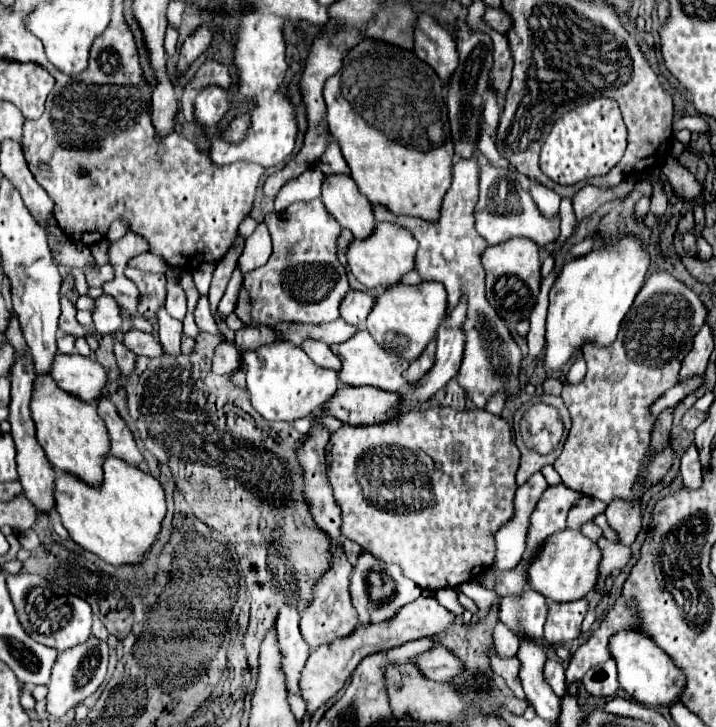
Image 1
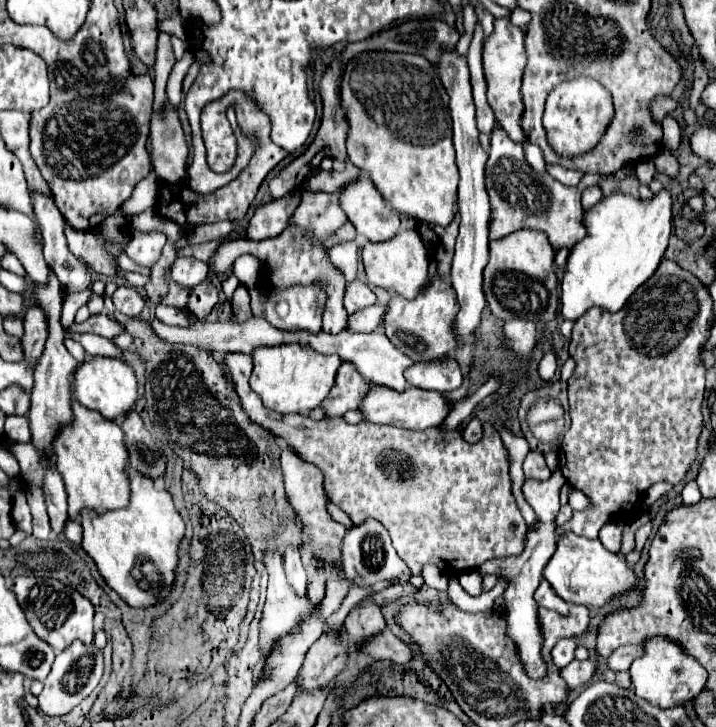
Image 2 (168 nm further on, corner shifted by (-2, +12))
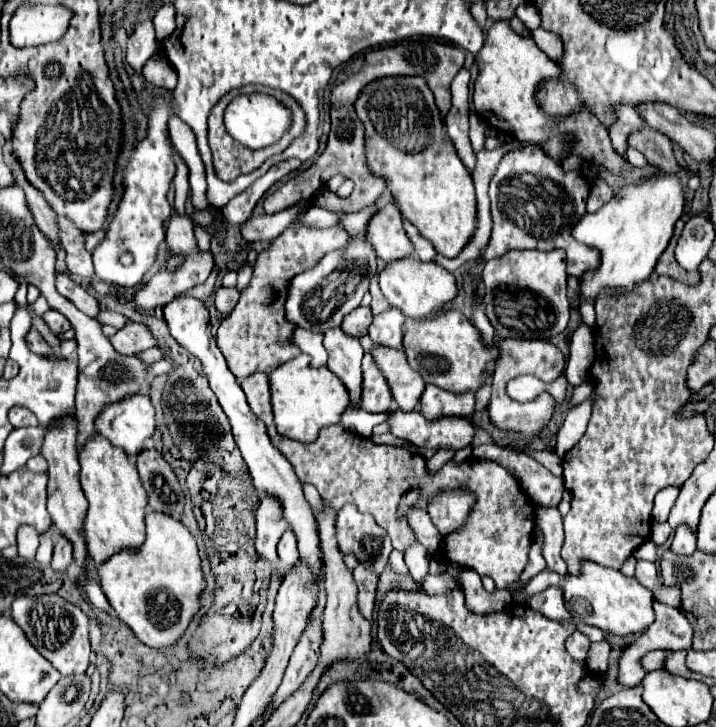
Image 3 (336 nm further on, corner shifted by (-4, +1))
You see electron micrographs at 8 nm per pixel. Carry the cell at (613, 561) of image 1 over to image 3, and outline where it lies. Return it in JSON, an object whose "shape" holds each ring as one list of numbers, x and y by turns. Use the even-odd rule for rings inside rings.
{"shape":[[658,523,658,525,652,527,652,535,650,535,650,539,652,539,656,545,662,545,662,543,670,537,670,533,672,533,672,529,670,529,668,523]]}

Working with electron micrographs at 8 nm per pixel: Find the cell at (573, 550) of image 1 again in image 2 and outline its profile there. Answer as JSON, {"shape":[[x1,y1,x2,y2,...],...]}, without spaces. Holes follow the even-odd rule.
{"shape":[[564,532,564,536,558,538,556,552,544,568,544,578,552,584,554,592,562,600,584,606,604,606,614,594,636,586,636,576,626,566,626,560,606,550,600,540,580,538,574,532]]}

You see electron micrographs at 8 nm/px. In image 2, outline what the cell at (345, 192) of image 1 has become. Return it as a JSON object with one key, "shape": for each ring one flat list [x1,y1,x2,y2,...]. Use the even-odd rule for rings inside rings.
{"shape":[[358,176,354,182,348,182,338,192,338,198,348,220,366,240,388,240,400,230,400,220,392,220,392,208,368,176]]}

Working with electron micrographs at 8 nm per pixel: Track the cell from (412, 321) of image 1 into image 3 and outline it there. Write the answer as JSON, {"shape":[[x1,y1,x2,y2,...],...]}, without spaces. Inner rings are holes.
{"shape":[[446,311,430,319,408,319,404,325,404,353,412,369,416,369,426,383,438,385,450,393,478,391,492,379,490,363,498,359,498,345,484,343,480,331,460,313]]}

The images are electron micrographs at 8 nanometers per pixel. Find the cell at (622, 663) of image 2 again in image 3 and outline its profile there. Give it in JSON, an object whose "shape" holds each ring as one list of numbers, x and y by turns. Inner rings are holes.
{"shape":[[650,651,648,655,644,655,642,665,646,671,656,671,656,669,664,669,664,661,668,657,668,651]]}

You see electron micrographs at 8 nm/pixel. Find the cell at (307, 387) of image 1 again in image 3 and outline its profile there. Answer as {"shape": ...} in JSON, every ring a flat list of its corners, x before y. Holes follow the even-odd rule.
{"shape":[[300,355,284,363,276,371,272,371,270,391,272,391,274,423,278,427,278,433,302,443,312,443,322,427,340,423,342,413,350,405,348,391,342,385,342,381,326,365,310,367,308,355]]}

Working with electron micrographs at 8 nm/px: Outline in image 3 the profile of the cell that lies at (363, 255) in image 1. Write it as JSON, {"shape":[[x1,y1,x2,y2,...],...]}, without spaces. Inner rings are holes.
{"shape":[[412,257,388,263,386,269,380,273,380,289,388,299,388,303,392,307,398,307,410,319,432,317,434,313,446,309,446,305,458,295,456,277,450,271,434,263,424,263]]}

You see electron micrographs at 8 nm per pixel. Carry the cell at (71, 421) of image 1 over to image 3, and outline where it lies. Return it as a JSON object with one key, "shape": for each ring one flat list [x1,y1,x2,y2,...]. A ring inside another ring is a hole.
{"shape":[[94,435,94,439,86,443,84,451,80,453,80,467,82,491,90,503,84,535,88,541,90,557,96,565,100,565,104,559,110,559,118,551,126,549,122,547,122,539,138,539,138,547,144,543,144,515,148,499,136,465,120,447,112,447,102,435]]}

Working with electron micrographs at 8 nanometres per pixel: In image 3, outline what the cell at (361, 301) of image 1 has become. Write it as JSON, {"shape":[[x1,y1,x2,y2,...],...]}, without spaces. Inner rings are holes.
{"shape":[[358,307,350,315,346,315,340,329,350,337,362,337,366,335,366,327,370,327,370,319,372,319,370,307]]}

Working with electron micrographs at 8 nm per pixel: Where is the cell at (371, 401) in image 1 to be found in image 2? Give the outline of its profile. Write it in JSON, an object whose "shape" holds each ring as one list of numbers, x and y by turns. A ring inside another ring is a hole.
{"shape":[[372,384,372,388,368,390,368,396,364,396,358,410,362,412,366,422,388,424,388,426,410,428,410,430,426,430,426,428,438,426,448,416,446,398,440,392,424,392,424,390,412,388,412,386,408,386,404,392,396,392,392,388]]}

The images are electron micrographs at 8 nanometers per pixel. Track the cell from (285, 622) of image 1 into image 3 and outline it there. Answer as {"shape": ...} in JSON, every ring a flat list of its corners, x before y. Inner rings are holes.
{"shape":[[286,531,284,535,282,535,282,539,278,541,278,559,280,559,280,563,288,569,288,567,292,567,292,565,296,565,298,563,298,549,296,549,296,539,294,539,294,531]]}

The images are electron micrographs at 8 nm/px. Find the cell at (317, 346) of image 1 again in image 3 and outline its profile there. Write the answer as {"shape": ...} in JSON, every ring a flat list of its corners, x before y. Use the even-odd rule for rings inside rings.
{"shape":[[366,231,354,237,344,249,326,253,312,269,292,279,286,299,286,319,302,329,318,333,340,327,342,317,360,305,364,293,370,287,370,275,378,273,376,259,378,257,374,255,374,247,366,243]]}

